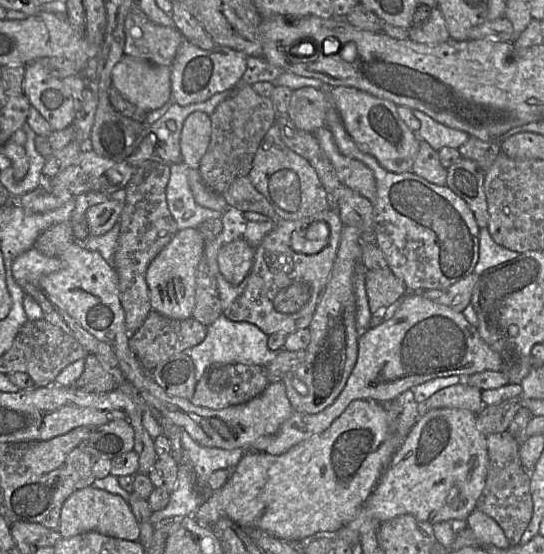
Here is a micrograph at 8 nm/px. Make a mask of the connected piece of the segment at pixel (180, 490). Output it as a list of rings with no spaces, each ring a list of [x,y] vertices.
[[[181,429],[180,438],[184,456],[178,464],[175,486],[170,492],[169,502],[166,507],[160,511],[152,512],[150,520],[153,525],[163,519],[192,516],[203,500],[203,497],[197,490],[196,484],[199,487],[206,487],[207,480],[212,472],[219,469],[232,470],[246,452],[243,448],[227,450],[200,445],[184,429]]]

